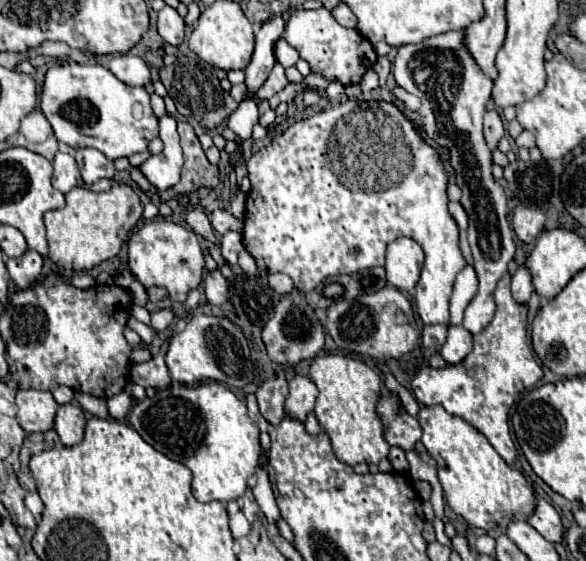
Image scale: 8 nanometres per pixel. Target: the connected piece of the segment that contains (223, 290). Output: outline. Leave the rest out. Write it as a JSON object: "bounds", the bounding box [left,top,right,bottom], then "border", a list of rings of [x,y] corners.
{"bounds":[203,269,229,305],"border":[[[219,269],[205,275],[203,287],[205,287],[205,297],[211,305],[223,305],[227,301],[227,293],[229,293],[227,291],[227,281],[221,275]]]}

